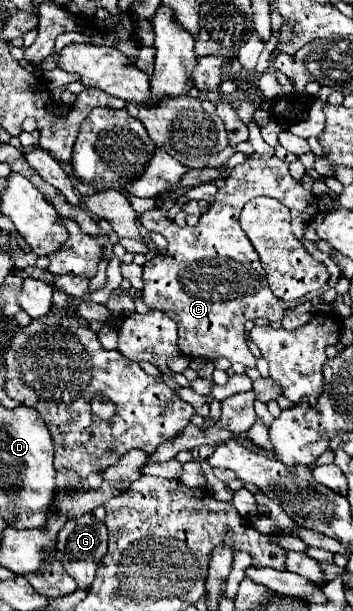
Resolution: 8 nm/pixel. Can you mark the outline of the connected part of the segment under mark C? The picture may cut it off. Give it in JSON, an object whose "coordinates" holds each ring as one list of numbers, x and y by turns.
{"coordinates":[[260,157,246,159,232,169,226,185,218,189,214,203,194,227,186,225,178,229,164,209,152,209,140,215,140,221,148,231,160,233,168,241,166,255,152,257,144,265,144,289,140,291,140,299,148,305,148,309,160,309,178,323,178,349,186,357,210,361,226,357,232,363,256,367,256,357,244,337,244,323,256,317,280,323,284,317,282,311,300,305,300,299,286,302,272,295,260,259,250,239,238,225,242,207,260,195,274,197,290,209,292,231,296,237,302,237,306,221,314,215,312,209,318,209,318,197,306,191,288,173,286,161,278,157]]}

